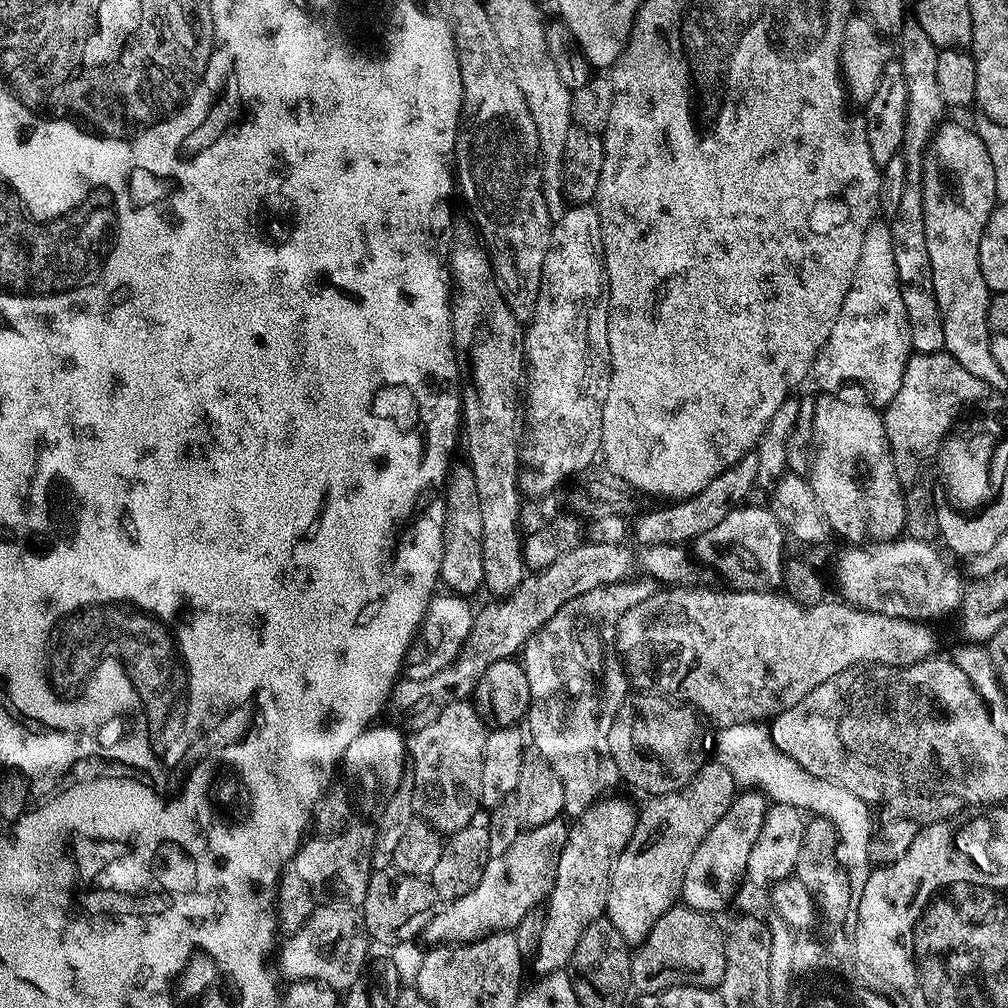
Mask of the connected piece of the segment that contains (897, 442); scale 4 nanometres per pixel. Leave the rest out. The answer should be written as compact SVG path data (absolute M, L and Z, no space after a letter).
M917 352L909 355L902 374L902 386L898 386L898 394L894 394L882 412L886 438L894 458L894 470L901 485L911 486L921 479L920 467L939 453L944 437L952 431L952 425L966 406L985 399L989 392L988 384L970 374L970 370L958 366L949 352Z

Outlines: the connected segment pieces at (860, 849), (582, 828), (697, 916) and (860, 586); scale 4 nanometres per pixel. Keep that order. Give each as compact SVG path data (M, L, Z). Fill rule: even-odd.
M756 721L735 724L720 728L717 733L714 740L715 761L730 771L737 787L744 790L759 790L773 803L792 805L801 812L808 810L807 813L811 815L828 818L835 826L837 832L835 857L844 867L847 881L850 883L850 901L846 919L854 924L858 918L858 907L862 902L863 891L866 890L873 869L869 858L869 846L876 824L872 822L871 805L832 779L810 774L776 746L771 729L765 723Z
M615 796L597 800L581 816L571 821L566 846L558 858L554 886L543 909L545 929L542 930L541 941L538 942L534 955L537 973L567 969L574 954L574 946L578 946L578 938L582 938L582 930L586 930L590 922L605 915L612 864L626 846L626 842L630 842L638 815L637 805ZM612 798L613 800L608 800Z
M673 906L654 922L648 937L631 953L632 988L640 994L665 992L667 988L719 989L726 974L725 933L713 917L693 908Z
M911 538L848 546L836 560L836 580L844 595L841 597L853 608L917 622L932 622L935 616L953 613L960 606L962 583L936 553L936 546Z

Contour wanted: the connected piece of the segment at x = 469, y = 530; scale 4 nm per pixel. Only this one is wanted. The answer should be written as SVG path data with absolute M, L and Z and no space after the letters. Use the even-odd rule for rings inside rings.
M467 462L453 463L448 469L448 478L442 489L444 497L444 545L442 546L442 566L439 583L444 584L449 593L472 598L476 591L484 588L482 574L482 502L478 502L478 486L474 483L474 470Z

